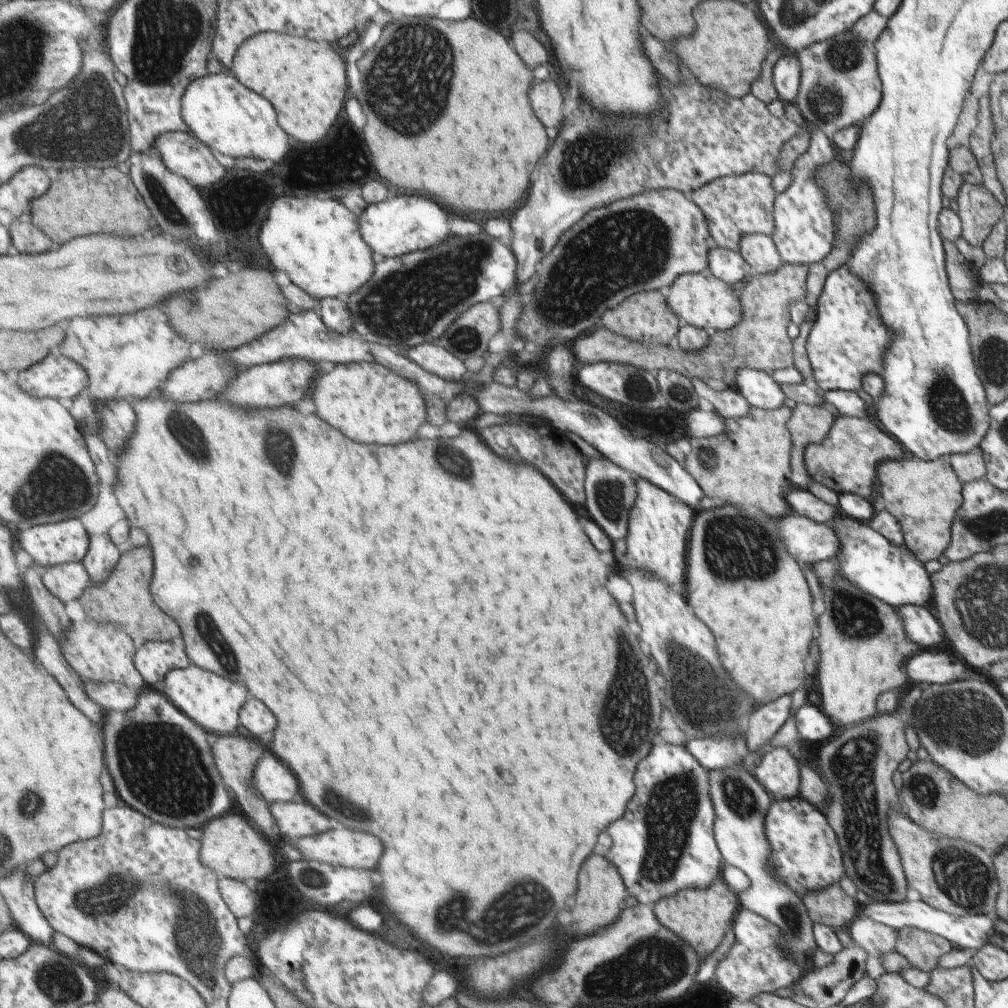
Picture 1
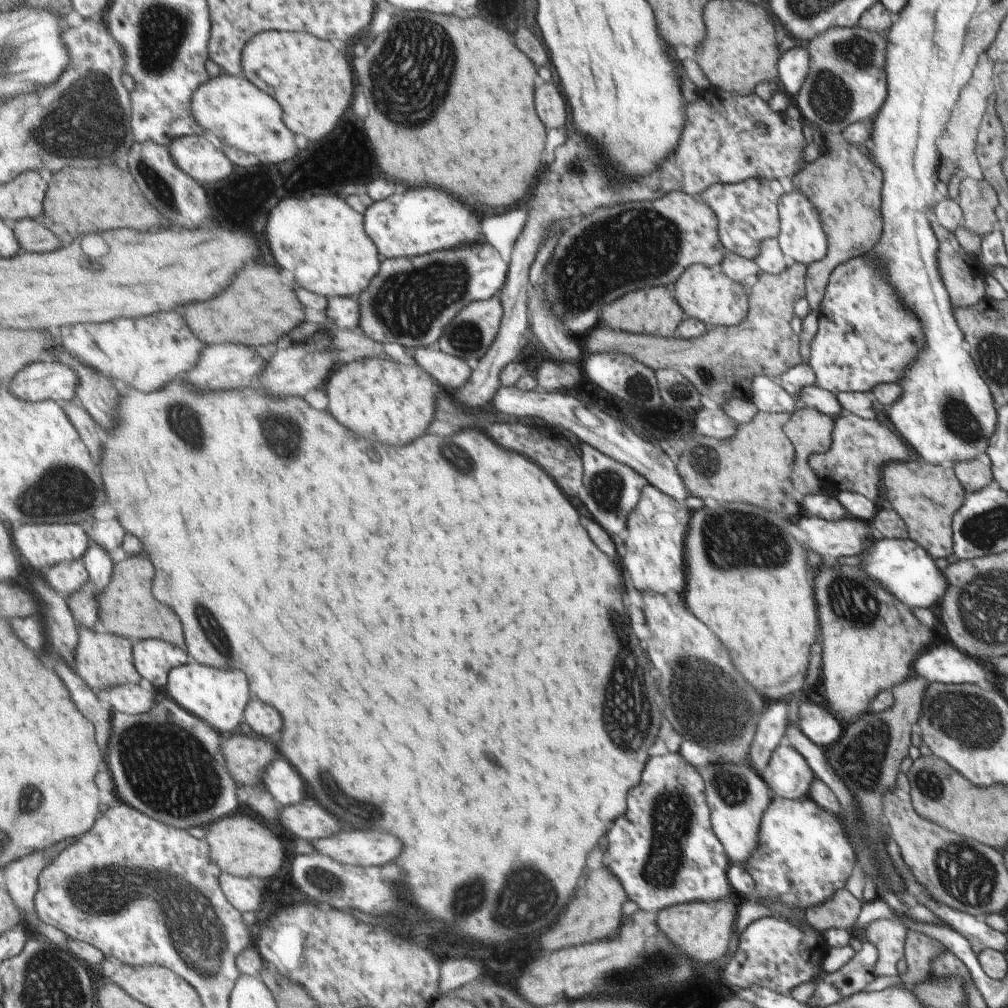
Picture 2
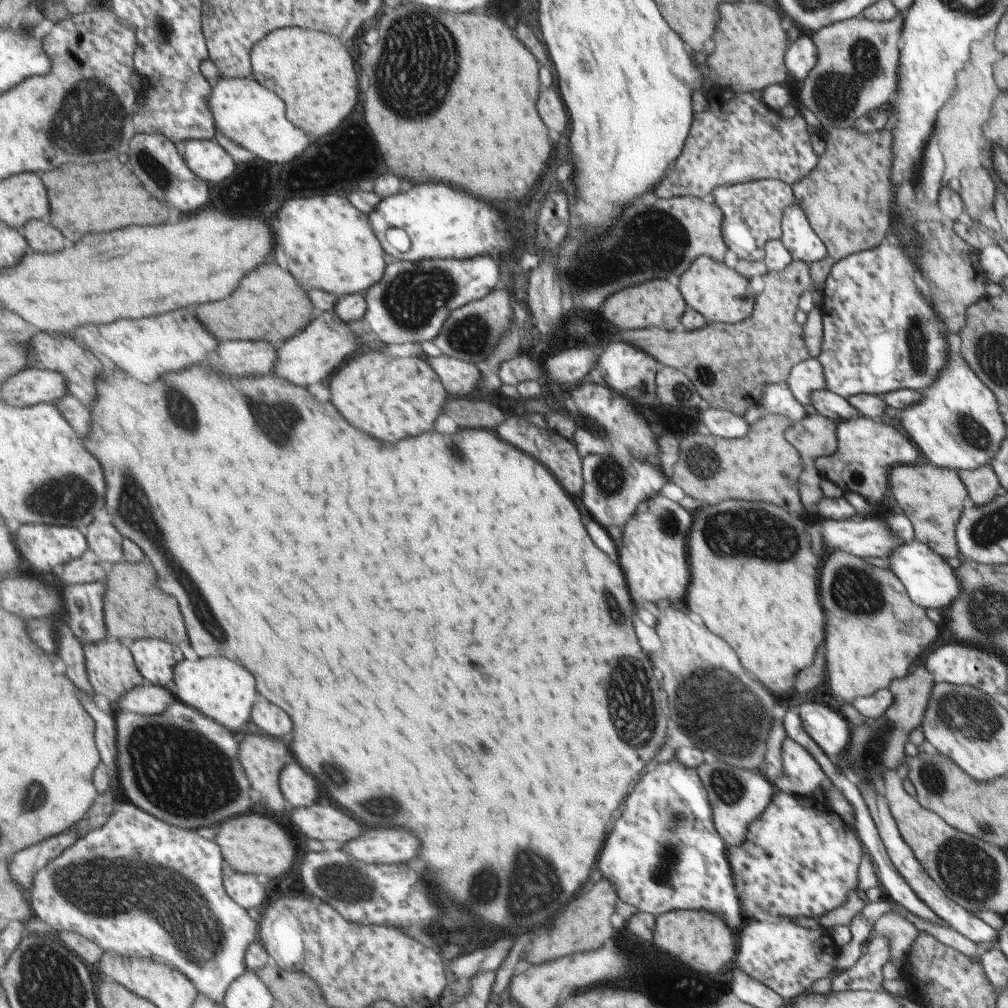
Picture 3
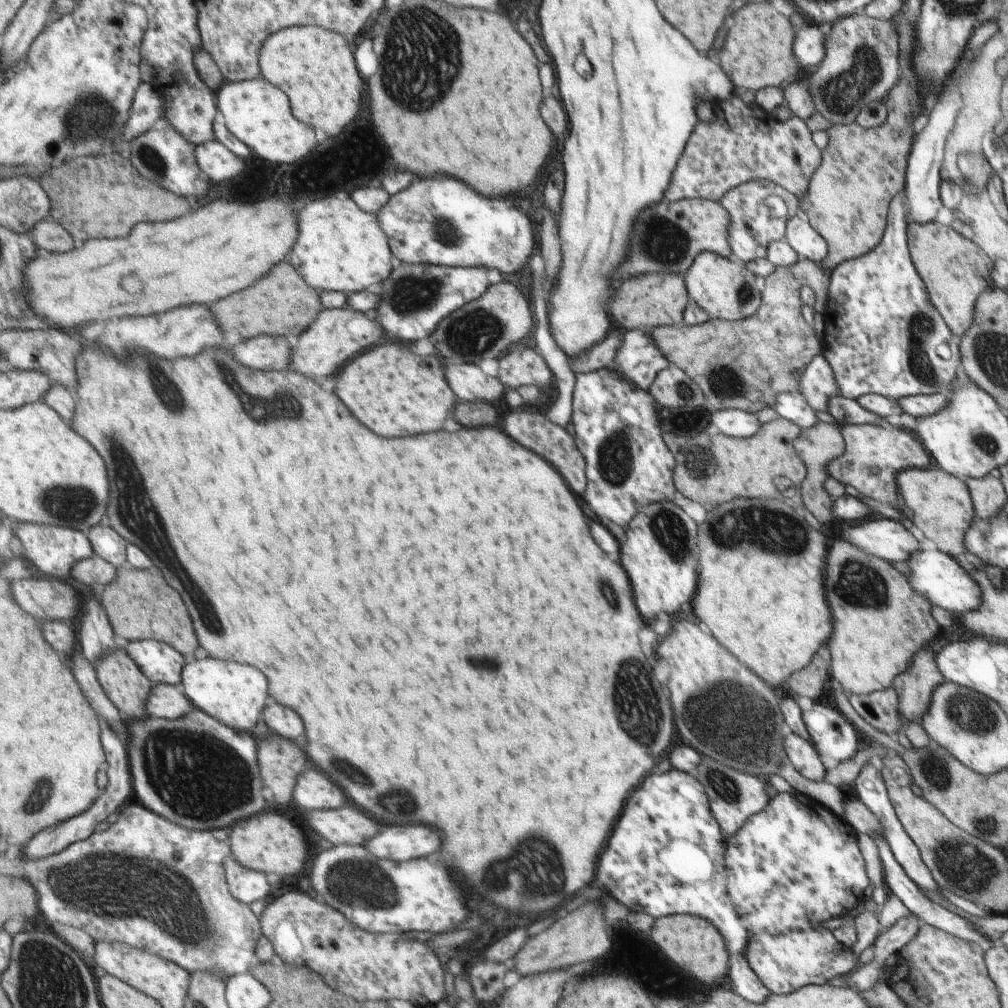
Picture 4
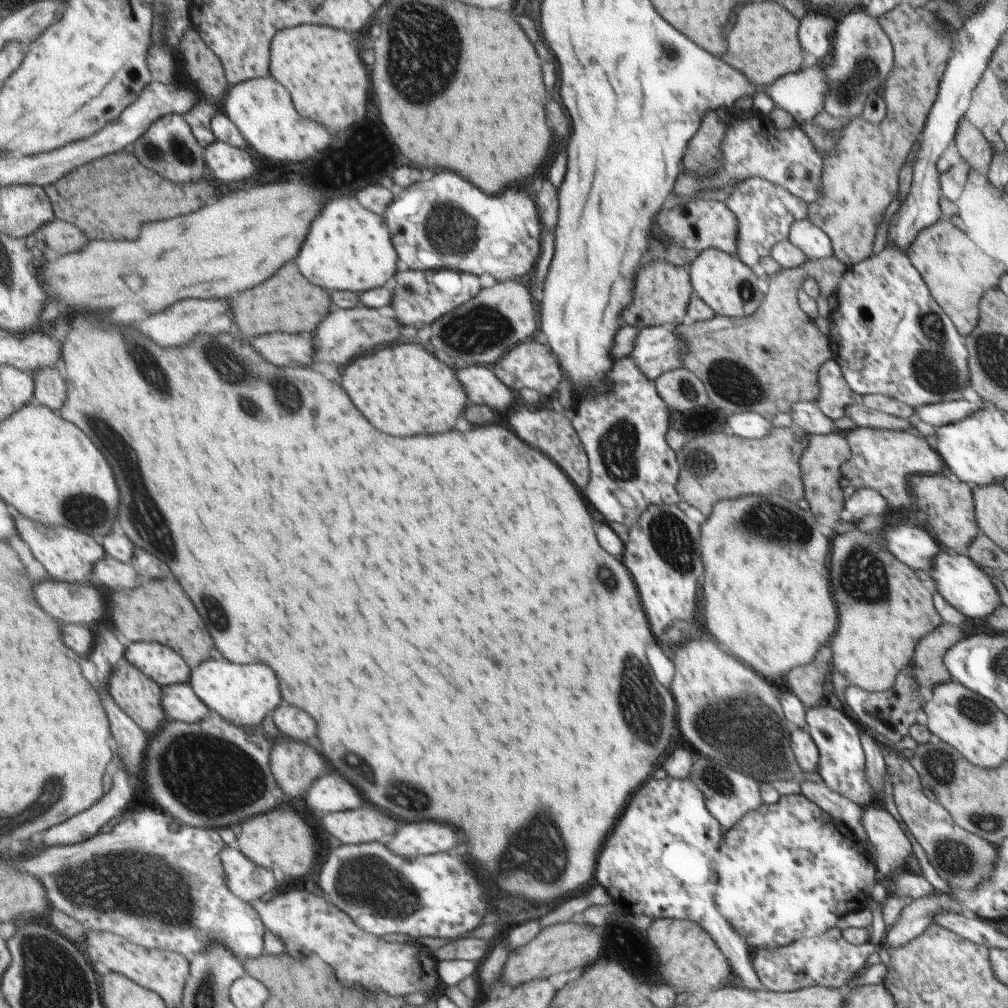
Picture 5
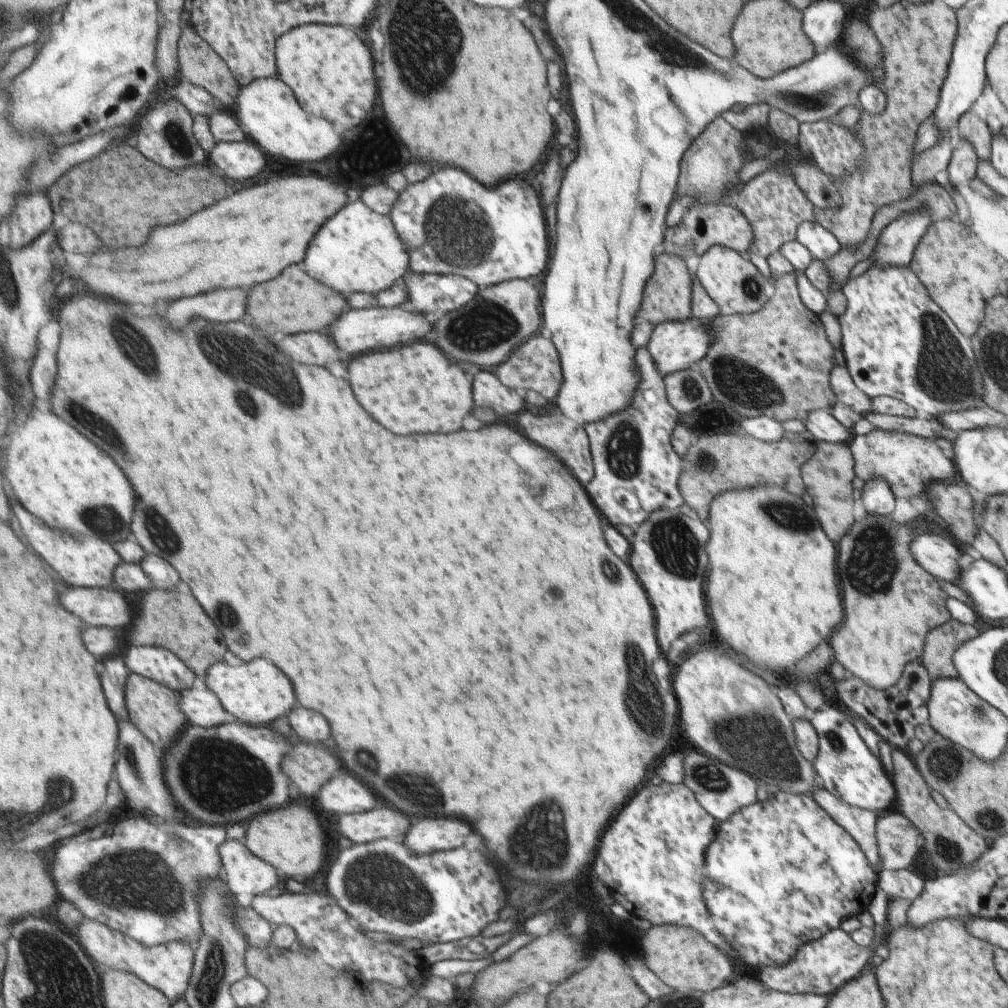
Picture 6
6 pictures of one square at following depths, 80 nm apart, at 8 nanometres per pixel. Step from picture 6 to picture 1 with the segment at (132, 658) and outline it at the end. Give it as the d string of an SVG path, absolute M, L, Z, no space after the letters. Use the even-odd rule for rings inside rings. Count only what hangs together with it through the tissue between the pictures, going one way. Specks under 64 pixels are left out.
M168 641L144 642L135 660L136 668L146 681L146 688L162 686L169 672L192 664L182 643Z

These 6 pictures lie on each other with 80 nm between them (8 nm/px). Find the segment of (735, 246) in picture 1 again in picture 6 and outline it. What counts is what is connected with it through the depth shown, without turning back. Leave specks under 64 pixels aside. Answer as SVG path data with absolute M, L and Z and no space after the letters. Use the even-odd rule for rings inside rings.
M766 169L750 178L735 194L733 206L744 213L744 217L752 225L753 240L745 254L759 271L769 280L773 276L768 265L768 256L778 248L796 238L796 228L801 223L813 222L815 220L816 208L812 205L804 192L797 186L796 181L789 173Z

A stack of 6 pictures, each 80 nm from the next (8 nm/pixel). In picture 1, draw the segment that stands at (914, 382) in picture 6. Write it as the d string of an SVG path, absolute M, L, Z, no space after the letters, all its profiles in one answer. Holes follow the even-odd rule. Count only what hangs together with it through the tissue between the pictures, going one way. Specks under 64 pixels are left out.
M838 267L824 281L824 289L815 304L815 320L805 340L813 386L827 390L857 392L865 374L879 374L883 368L883 350L888 350L891 332L881 324L875 296L845 267Z

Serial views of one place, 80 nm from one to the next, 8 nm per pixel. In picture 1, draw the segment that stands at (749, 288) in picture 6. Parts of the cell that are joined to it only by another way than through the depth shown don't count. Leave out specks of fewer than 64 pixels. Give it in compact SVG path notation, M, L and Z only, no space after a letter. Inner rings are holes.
M709 270L697 272L697 274L681 275L678 279L673 280L667 290L663 291L663 295L667 308L671 310L671 314L679 316L682 325L695 326L699 330L705 331L707 328L711 328L717 334L717 332L735 327L743 316L740 300L731 296L727 284L713 278L709 274Z

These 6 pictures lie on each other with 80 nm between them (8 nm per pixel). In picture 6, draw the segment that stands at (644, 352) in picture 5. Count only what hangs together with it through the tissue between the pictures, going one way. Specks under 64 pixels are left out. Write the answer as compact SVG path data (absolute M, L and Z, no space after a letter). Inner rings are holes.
M691 317L689 320L665 321L664 323L656 324L648 338L646 349L654 360L656 369L662 375L666 375L673 371L695 367L708 354L713 339L716 339L716 337L713 336L707 320Z

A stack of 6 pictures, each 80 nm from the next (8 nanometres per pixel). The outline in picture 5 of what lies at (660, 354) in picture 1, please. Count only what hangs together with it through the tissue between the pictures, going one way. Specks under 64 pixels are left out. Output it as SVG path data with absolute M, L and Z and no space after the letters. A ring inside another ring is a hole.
M833 256L823 259L805 260L797 268L779 270L778 275L767 278L769 288L763 298L759 310L746 317L728 317L714 314L711 319L701 322L687 322L676 325L674 331L688 344L688 354L682 357L682 366L689 369L705 384L710 396L711 406L721 415L730 413L754 412L767 419L776 414L787 413L790 407L798 402L813 403L820 394L818 387L818 371L826 361L833 358L829 348L828 337L816 327L797 304L799 284L805 278L813 278L819 286L820 293L826 298L835 292L842 275L847 270L840 260Z

